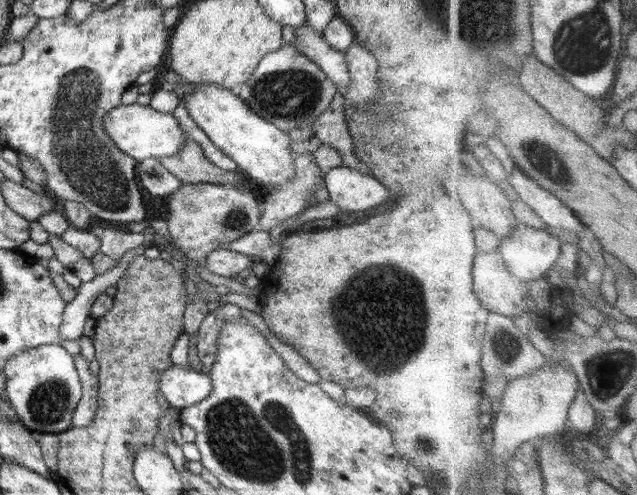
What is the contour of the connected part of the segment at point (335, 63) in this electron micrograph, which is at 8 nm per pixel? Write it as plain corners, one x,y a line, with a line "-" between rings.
308,21
294,30
295,40
293,47
300,54
317,63
320,69
335,83
337,91
343,96
351,84
344,53
334,50
328,46
323,35
316,31

